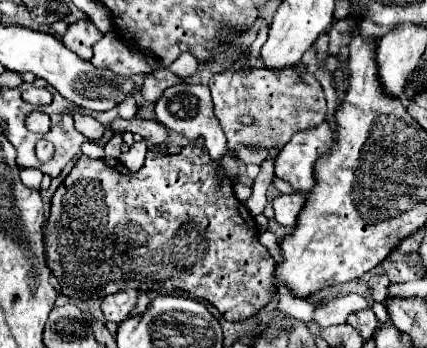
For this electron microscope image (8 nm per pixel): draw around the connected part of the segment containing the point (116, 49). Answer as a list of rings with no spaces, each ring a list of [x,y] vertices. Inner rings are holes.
[[[107,32],[99,44],[95,44],[95,54],[91,64],[97,68],[111,68],[121,76],[135,76],[135,74],[151,74],[153,66],[143,58],[143,54],[121,40],[115,32]]]

